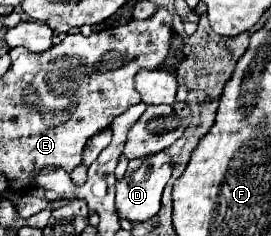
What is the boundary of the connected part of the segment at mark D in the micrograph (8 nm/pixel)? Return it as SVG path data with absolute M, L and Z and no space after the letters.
M158 152L146 158L134 158L128 164L128 170L122 180L116 182L116 212L120 218L126 220L146 220L158 214L160 210L160 196L166 182L172 176L172 158Z

